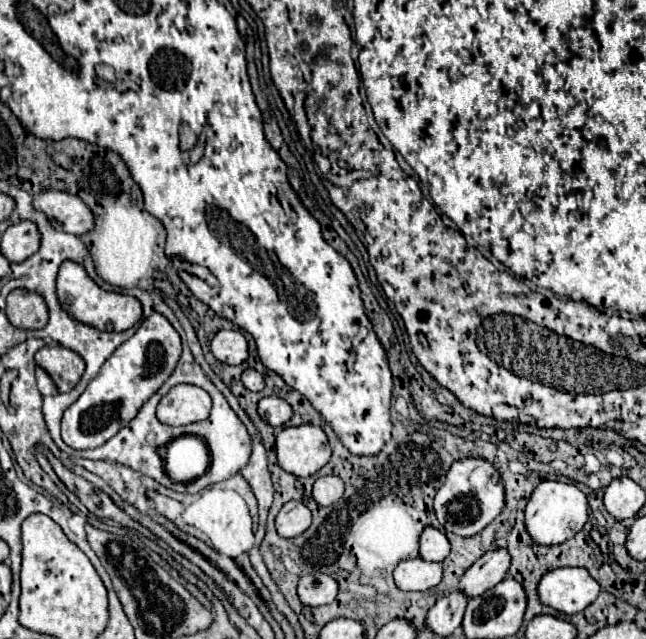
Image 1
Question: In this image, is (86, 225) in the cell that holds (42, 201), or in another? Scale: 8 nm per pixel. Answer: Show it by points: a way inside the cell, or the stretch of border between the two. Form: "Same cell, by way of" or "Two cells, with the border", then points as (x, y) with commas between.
Same cell, by way of (87, 221)

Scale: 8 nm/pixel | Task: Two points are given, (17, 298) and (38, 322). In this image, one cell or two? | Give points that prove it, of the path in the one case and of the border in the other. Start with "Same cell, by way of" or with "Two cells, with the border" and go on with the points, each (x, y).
Same cell, by way of (24, 314)

